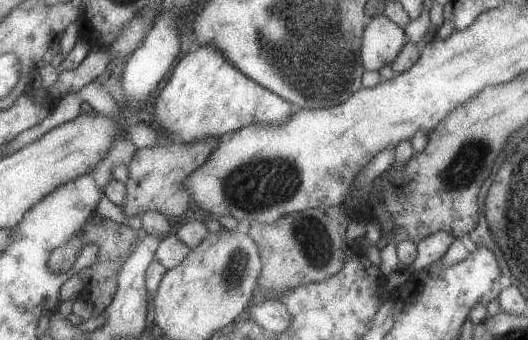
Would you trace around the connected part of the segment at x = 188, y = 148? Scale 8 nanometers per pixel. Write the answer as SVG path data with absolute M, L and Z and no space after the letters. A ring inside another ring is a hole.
M205 139L196 143L175 142L138 149L129 170L127 198L121 208L126 216L141 216L147 211L159 211L168 216L183 216L192 206L192 196L185 184L189 176L208 162L220 140Z

